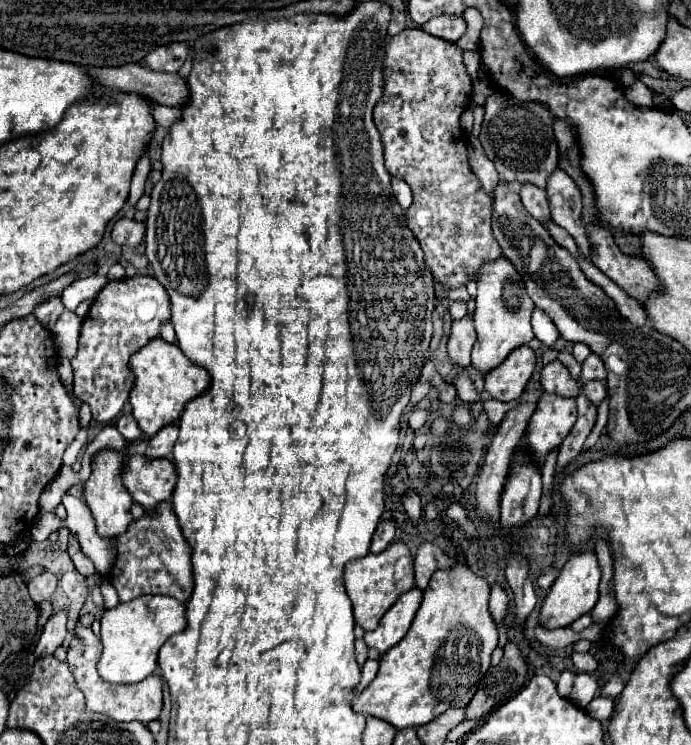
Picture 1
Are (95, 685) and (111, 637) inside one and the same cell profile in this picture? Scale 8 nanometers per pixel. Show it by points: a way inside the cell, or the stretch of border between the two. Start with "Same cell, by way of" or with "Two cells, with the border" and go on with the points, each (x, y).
Two cells, with the border (101, 637), (103, 651), (99, 656), (97, 670), (98, 675), (104, 681), (109, 681), (113, 684), (136, 684), (146, 679), (146, 677), (155, 674)

